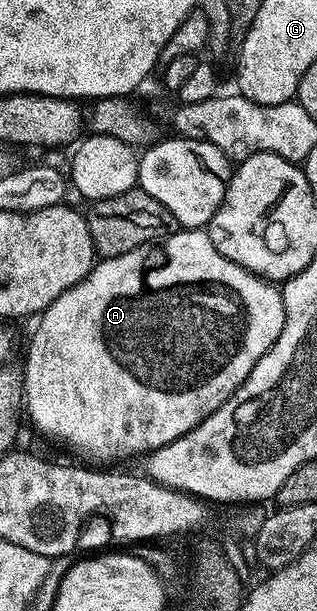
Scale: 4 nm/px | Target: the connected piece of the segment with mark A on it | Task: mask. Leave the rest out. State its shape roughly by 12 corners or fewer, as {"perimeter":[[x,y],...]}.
{"perimeter":[[177,229],[39,315],[26,414],[92,464],[202,424],[280,290]]}

